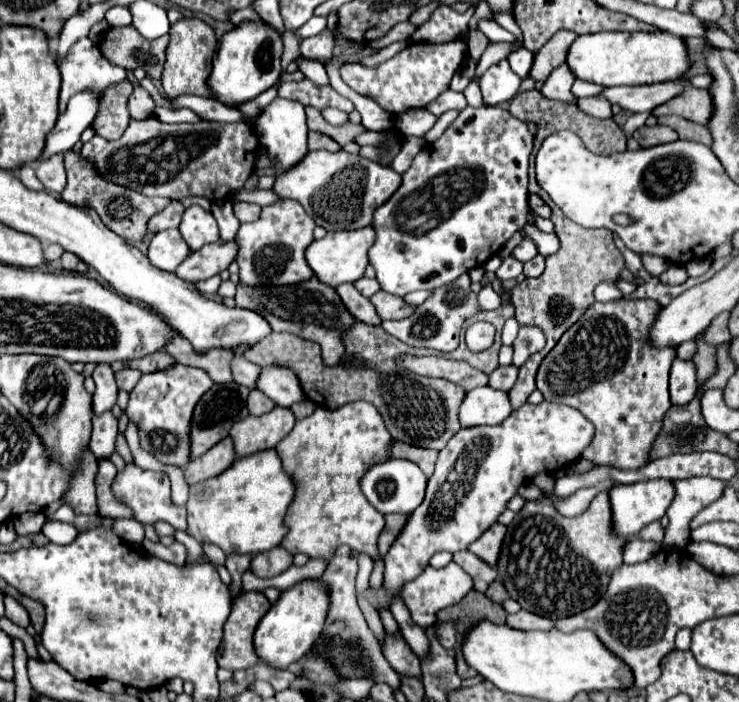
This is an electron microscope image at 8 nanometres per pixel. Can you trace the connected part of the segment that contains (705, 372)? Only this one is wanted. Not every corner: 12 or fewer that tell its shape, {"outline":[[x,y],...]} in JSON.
{"outline":[[696,337],[698,353],[692,359],[698,383],[716,371],[716,347]]}

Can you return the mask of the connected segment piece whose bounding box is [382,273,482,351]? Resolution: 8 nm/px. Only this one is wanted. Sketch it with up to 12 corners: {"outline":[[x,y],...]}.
{"outline":[[464,273],[410,317],[382,321],[412,347],[454,351],[482,309]]}

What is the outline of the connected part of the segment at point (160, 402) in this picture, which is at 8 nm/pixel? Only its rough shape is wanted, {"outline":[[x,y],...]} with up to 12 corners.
{"outline":[[174,363],[142,375],[126,415],[164,465],[190,461],[192,411],[214,385]]}

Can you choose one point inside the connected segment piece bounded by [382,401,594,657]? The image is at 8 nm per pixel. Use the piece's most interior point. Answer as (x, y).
(481, 468)

